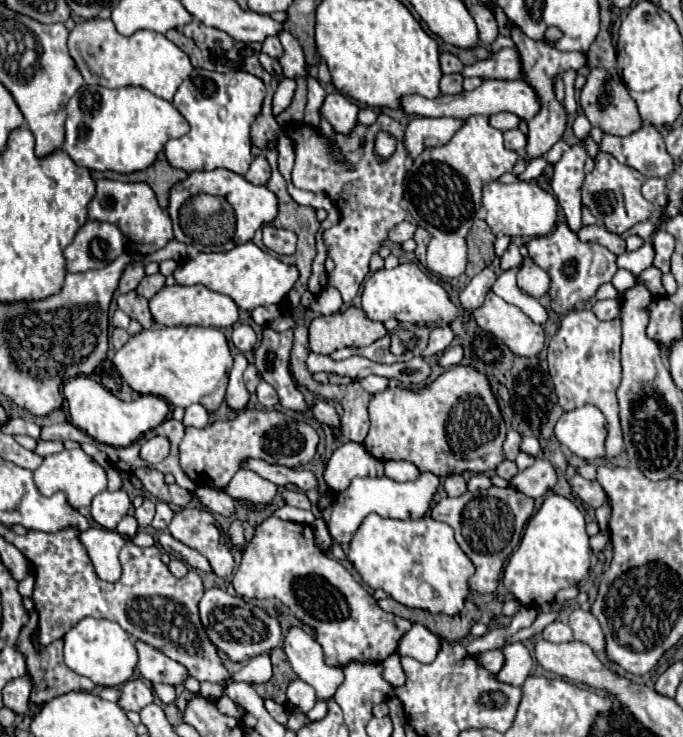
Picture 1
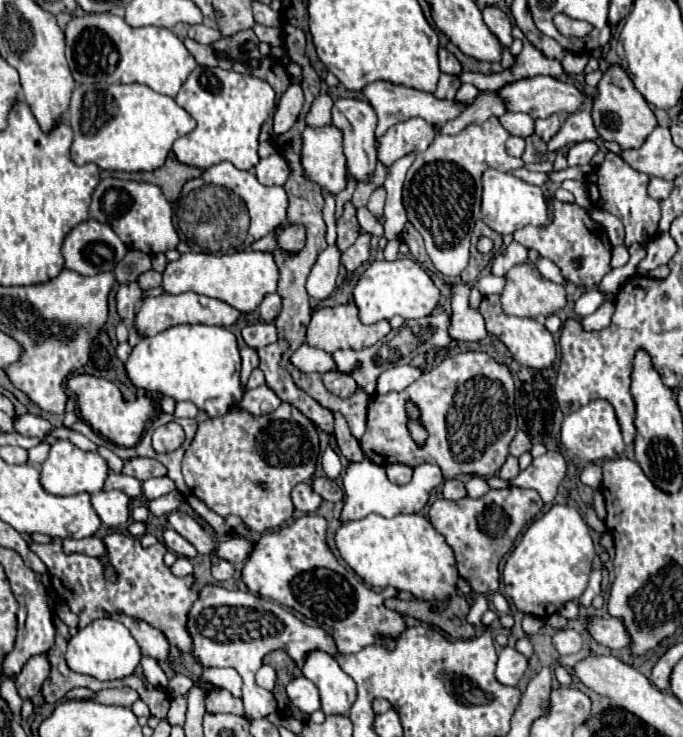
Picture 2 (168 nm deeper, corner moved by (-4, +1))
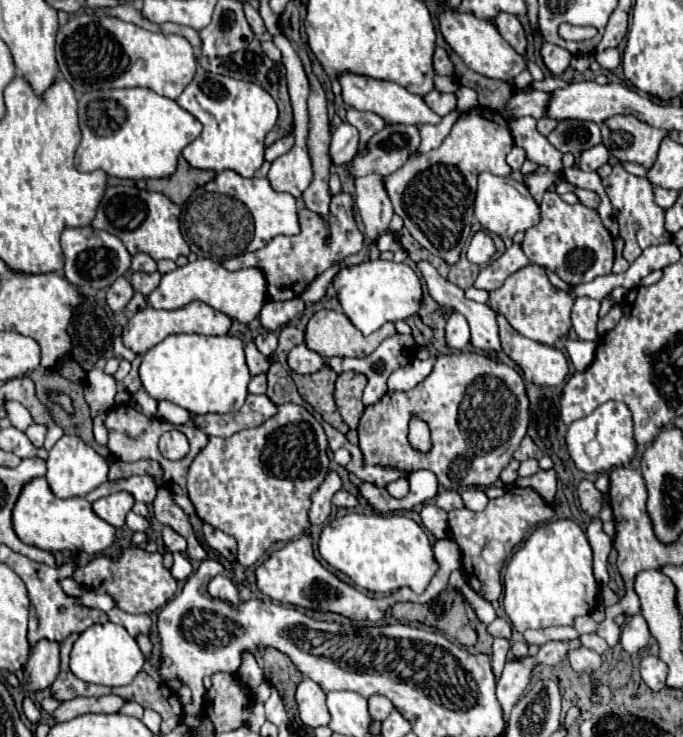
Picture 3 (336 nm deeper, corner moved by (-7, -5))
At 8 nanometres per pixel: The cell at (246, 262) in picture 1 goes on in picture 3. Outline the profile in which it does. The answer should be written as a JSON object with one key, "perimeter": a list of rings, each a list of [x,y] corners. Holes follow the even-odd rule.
{"perimeter":[[[197,259],[193,263],[187,263],[185,267],[177,267],[175,271],[165,273],[161,277],[159,287],[147,297],[147,301],[153,309],[169,309],[169,311],[181,309],[191,301],[201,301],[225,313],[227,317],[237,319],[239,323],[251,323],[267,301],[267,281],[259,269],[227,271],[217,261]]]}

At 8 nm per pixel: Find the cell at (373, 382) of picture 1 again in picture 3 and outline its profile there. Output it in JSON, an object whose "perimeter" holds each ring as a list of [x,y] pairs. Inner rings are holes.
{"perimeter":[[[431,355],[429,359],[411,359],[405,367],[399,367],[397,371],[393,371],[389,375],[389,389],[391,391],[407,391],[413,389],[419,381],[423,381],[435,363],[435,355]]]}

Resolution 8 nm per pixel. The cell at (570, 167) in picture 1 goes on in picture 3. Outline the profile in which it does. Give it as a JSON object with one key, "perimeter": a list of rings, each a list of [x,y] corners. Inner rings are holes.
{"perimeter":[[[595,145],[595,147],[591,147],[591,149],[587,149],[587,151],[581,153],[579,167],[583,171],[597,171],[607,161],[609,161],[609,151],[603,145]]]}

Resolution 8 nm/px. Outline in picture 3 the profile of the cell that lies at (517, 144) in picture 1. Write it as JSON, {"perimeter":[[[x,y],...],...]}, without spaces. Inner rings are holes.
{"perimeter":[[[515,145],[515,147],[509,151],[509,155],[507,155],[507,163],[509,163],[509,167],[511,167],[515,173],[519,173],[523,161],[525,161],[525,151]]]}

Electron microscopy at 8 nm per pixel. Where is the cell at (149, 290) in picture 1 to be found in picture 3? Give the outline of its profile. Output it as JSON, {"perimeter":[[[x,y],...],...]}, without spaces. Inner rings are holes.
{"perimeter":[[[155,271],[155,273],[131,273],[129,277],[131,285],[135,291],[143,293],[143,295],[149,295],[161,281],[161,275]]]}

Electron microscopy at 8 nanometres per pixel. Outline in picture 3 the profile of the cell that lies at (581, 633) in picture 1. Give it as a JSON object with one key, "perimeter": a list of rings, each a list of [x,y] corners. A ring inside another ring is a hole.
{"perimeter":[[[641,613],[629,617],[629,621],[623,625],[623,631],[621,631],[623,649],[627,653],[637,653],[649,643],[649,639],[651,639],[651,633],[649,633],[645,617]]]}

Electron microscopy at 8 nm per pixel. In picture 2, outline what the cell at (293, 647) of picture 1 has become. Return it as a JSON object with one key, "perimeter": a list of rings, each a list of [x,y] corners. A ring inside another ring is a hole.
{"perimeter":[[[318,649],[306,653],[302,675],[316,683],[324,715],[348,715],[348,709],[356,699],[356,683],[340,669],[332,655]]]}

